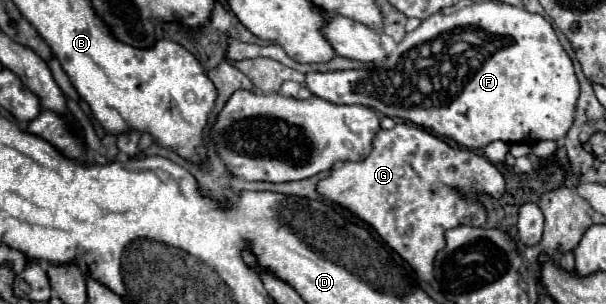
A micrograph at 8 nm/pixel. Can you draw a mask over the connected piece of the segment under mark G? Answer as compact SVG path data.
M397 122L391 130L379 130L377 138L373 138L371 154L363 162L335 162L329 176L317 182L317 192L323 198L339 204L353 216L373 226L375 232L387 242L387 246L393 248L425 282L433 280L433 260L437 252L445 248L445 230L461 224L485 226L487 216L477 192L499 198L503 190L505 180L487 158L467 150L455 150L431 132L405 122Z

